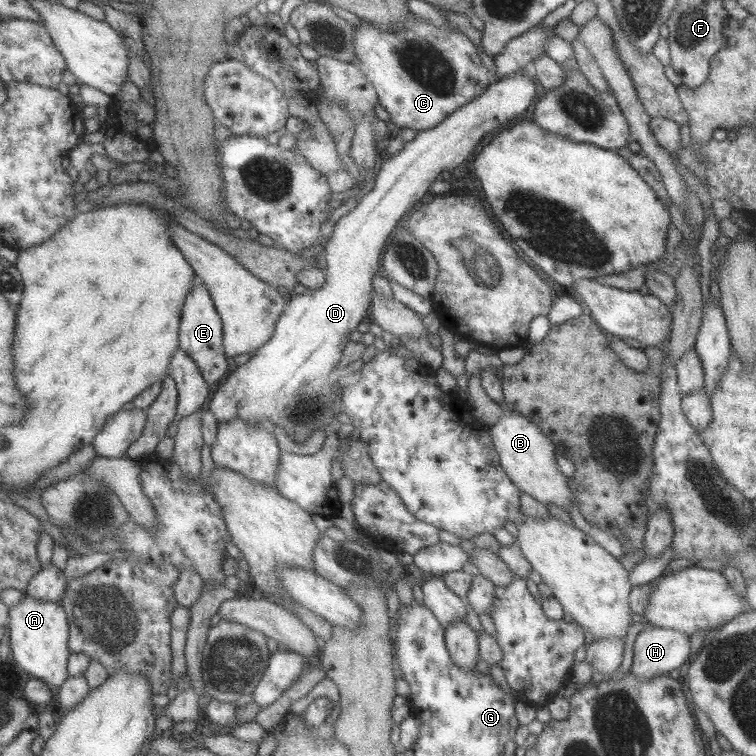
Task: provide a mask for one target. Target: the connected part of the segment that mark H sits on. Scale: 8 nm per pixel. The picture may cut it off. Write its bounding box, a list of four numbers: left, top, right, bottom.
[629,627,689,681]

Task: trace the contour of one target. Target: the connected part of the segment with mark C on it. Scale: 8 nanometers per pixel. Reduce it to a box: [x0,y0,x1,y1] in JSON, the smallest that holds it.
[355,17,489,131]

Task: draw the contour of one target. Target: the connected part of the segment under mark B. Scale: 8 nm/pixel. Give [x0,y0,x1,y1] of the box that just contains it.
[491,410,573,510]

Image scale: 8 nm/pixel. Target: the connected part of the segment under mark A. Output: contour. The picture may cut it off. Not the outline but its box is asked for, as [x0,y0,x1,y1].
[6,594,72,689]

